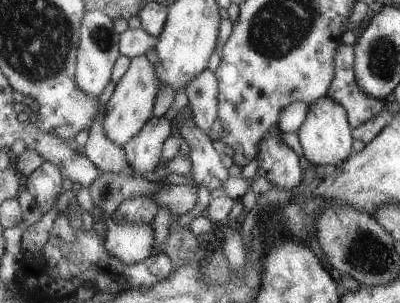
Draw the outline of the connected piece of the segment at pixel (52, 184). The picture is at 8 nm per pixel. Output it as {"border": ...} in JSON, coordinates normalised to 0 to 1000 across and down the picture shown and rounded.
{"border":[[[123,531],[68,584],[65,620],[98,663],[108,706],[143,670],[158,630],[158,594],[153,558]]]}

